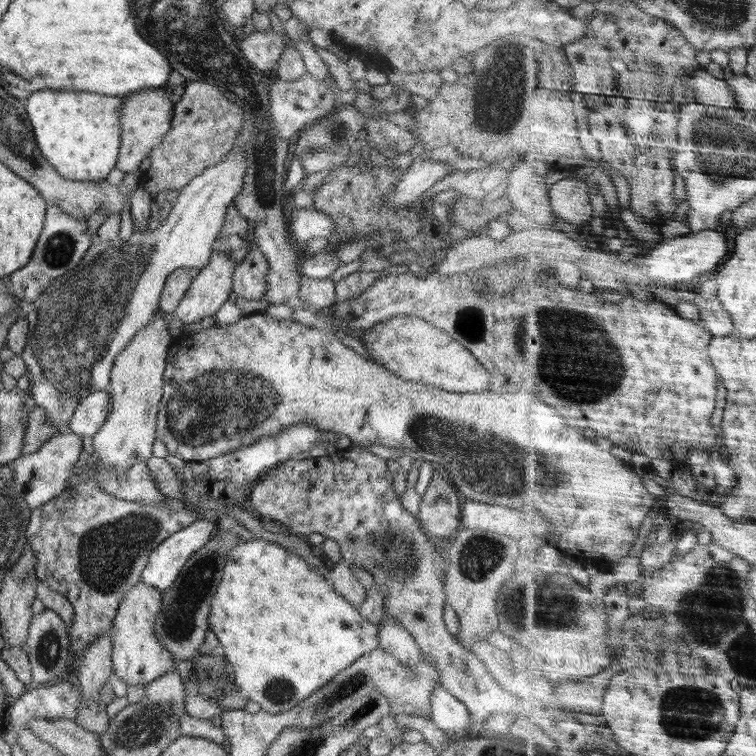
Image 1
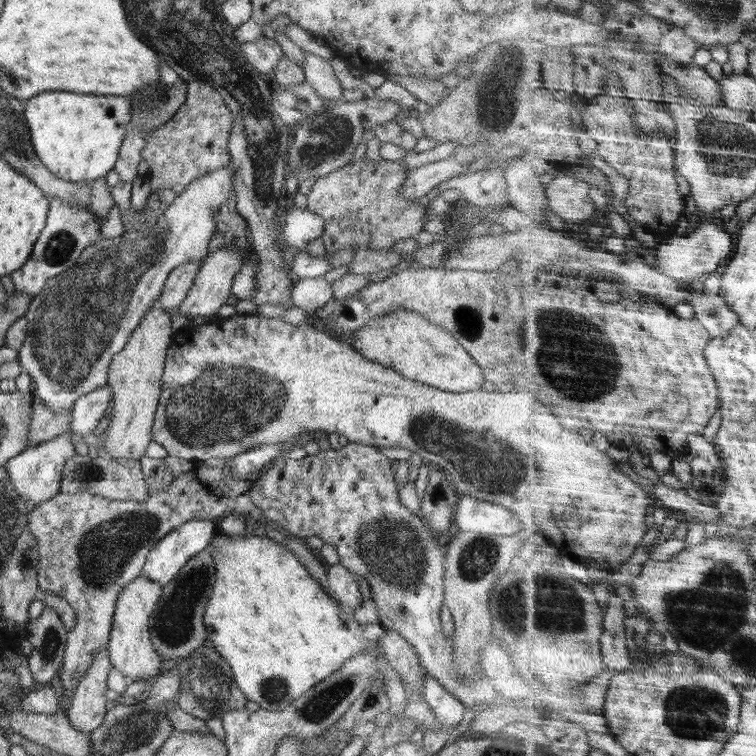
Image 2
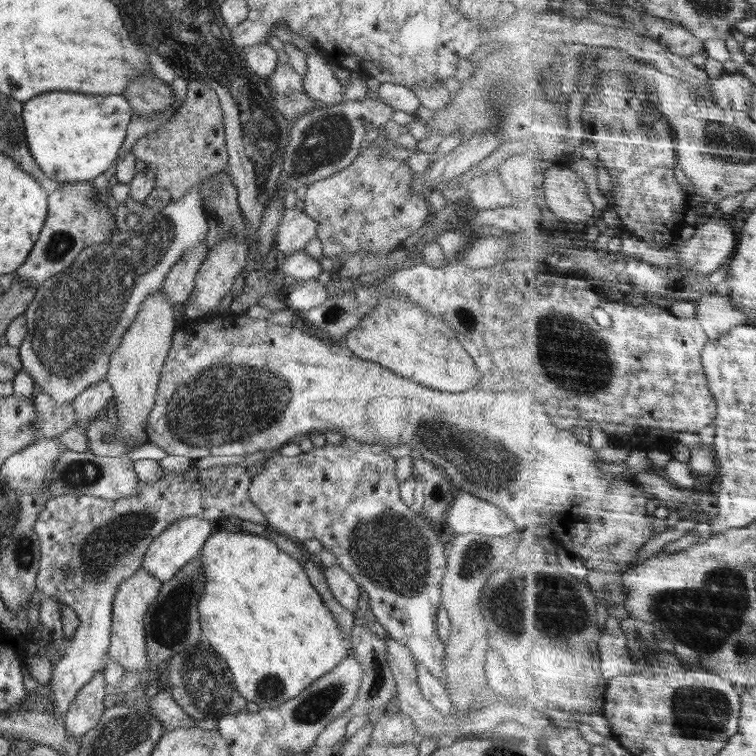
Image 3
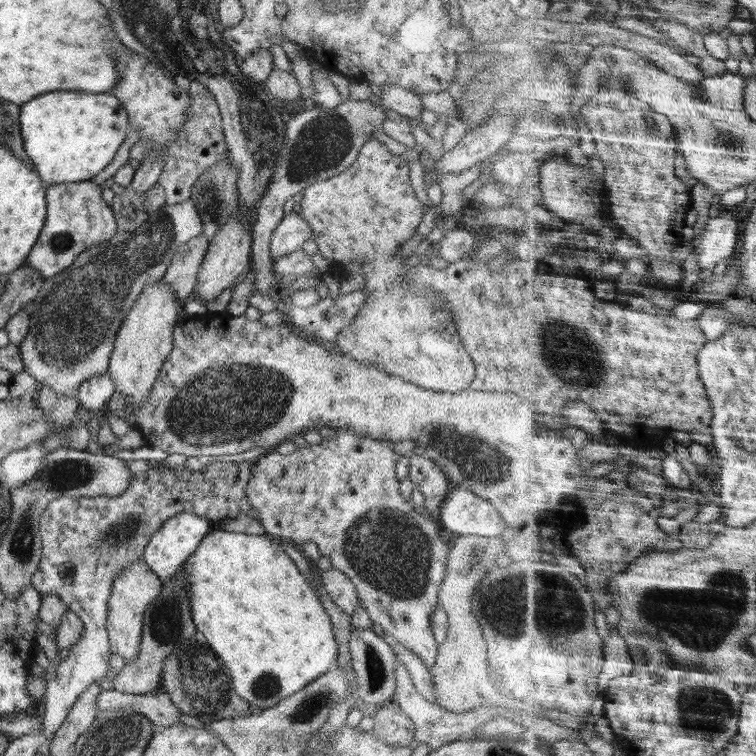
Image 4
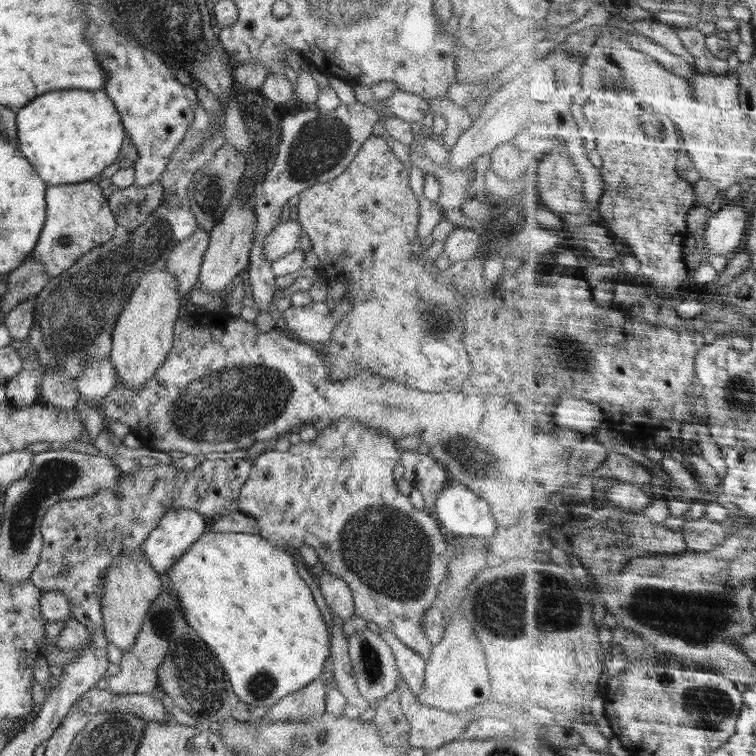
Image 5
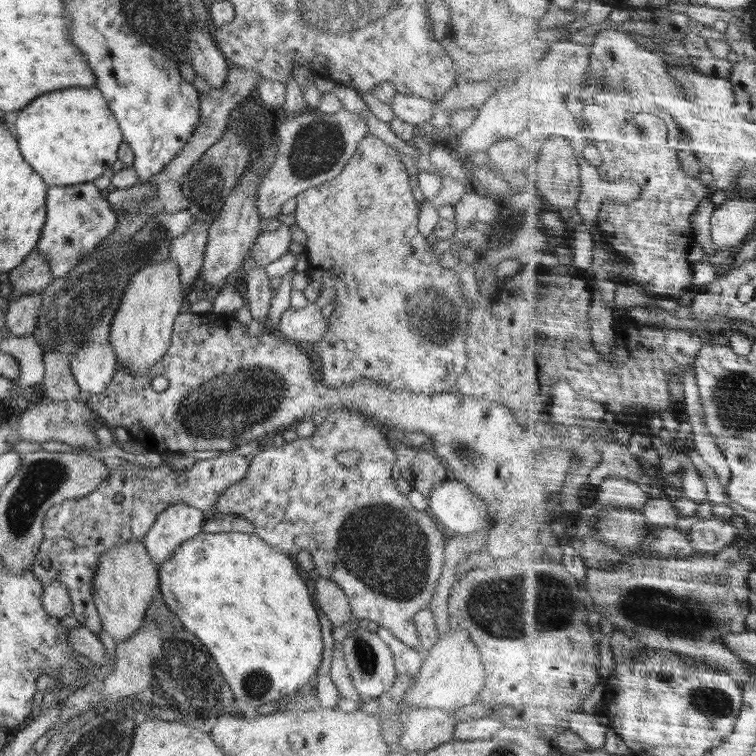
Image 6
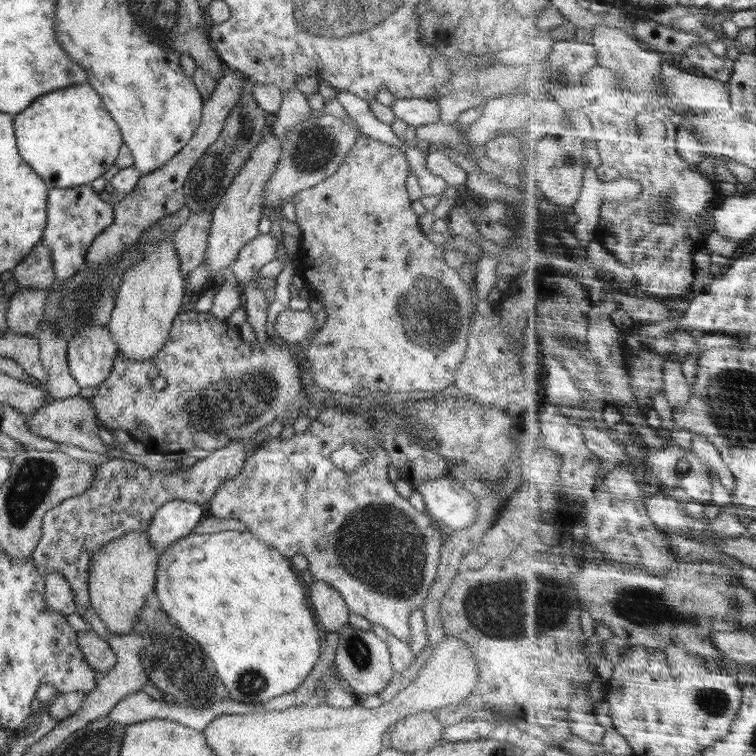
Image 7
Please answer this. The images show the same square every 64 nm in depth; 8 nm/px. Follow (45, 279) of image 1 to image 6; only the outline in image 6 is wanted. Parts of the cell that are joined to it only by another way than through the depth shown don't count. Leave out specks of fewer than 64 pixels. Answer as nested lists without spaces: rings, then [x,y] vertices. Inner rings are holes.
[[[92,182],[48,188],[46,221],[37,248],[44,255],[53,278],[66,276],[91,255],[101,240],[112,235],[117,216]]]

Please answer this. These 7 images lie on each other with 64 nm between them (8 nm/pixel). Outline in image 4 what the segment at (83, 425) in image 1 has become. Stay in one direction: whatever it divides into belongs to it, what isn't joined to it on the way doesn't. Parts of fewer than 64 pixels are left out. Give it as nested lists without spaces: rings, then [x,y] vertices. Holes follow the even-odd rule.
[[[108,370],[106,372],[91,376],[82,381],[76,390],[79,405],[95,413],[104,413],[107,400],[116,392],[114,381]]]

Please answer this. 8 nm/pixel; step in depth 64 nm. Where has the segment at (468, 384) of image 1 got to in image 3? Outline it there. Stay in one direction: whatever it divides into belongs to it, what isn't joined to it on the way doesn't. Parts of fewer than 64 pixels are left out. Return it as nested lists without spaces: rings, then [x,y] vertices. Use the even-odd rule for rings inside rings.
[[[398,293],[389,297],[382,295],[379,303],[345,336],[345,347],[358,359],[380,364],[434,390],[464,392],[476,387],[481,377],[476,364],[456,338],[453,328]]]

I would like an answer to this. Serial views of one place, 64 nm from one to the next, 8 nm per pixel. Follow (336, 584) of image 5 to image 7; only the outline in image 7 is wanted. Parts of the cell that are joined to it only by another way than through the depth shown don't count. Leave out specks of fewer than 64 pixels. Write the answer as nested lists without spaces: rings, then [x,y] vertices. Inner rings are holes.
[[[314,581],[306,585],[309,606],[312,608],[315,620],[320,623],[326,633],[334,633],[348,625],[350,610],[336,589],[322,581]]]

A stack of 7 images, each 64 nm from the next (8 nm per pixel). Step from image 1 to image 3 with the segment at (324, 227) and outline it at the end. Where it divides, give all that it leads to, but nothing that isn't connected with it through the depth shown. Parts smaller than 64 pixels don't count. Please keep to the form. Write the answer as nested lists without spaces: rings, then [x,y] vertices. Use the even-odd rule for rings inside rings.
[[[296,208],[286,209],[275,233],[275,248],[282,254],[303,250],[317,236],[318,223]]]

